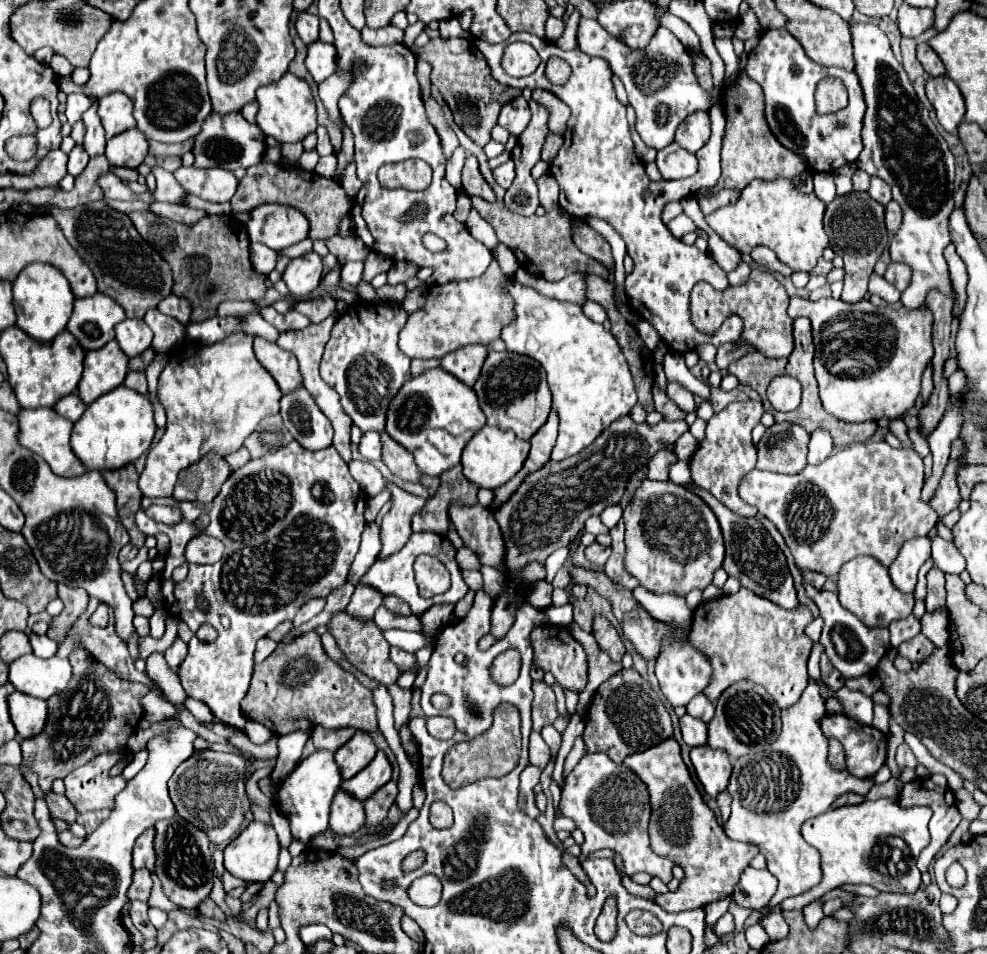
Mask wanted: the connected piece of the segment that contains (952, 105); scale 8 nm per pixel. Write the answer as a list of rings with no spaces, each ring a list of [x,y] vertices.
[[[946,75],[934,77],[926,83],[926,97],[932,103],[932,107],[936,109],[938,123],[948,133],[954,133],[956,127],[960,125],[960,121],[964,119],[964,111],[966,111],[958,85]]]

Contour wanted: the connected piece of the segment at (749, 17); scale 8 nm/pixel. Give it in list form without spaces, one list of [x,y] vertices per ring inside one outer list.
[[[751,10],[740,19],[735,29],[734,36],[742,41],[757,37],[762,31],[755,13]]]

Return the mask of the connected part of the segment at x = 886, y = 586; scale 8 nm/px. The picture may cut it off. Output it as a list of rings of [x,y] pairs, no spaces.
[[[856,557],[844,563],[838,575],[838,597],[842,607],[854,613],[868,627],[888,627],[892,621],[908,617],[914,607],[914,597],[910,593],[900,593],[892,585],[888,569],[874,557]]]

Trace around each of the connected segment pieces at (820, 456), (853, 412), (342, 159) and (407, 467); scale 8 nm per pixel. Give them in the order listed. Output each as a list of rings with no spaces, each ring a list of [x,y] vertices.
[[[816,431],[810,435],[808,449],[808,463],[818,465],[832,453],[832,437],[826,431]]]
[[[790,297],[787,309],[792,319],[806,315],[812,321],[814,329],[814,369],[820,391],[820,401],[824,409],[840,421],[860,423],[860,421],[878,421],[882,417],[896,419],[904,411],[912,409],[918,393],[920,393],[920,377],[934,357],[932,347],[932,313],[928,307],[920,309],[890,309],[890,307],[874,307],[870,301],[860,303],[844,303],[840,299],[818,299],[808,301],[802,297]]]
[[[344,123],[344,125],[342,125],[341,132],[343,134],[342,151],[337,156],[338,165],[335,172],[335,179],[338,182],[341,182],[340,174],[345,169],[345,166],[349,164],[349,162],[353,159],[354,156],[354,140],[352,131],[350,131],[350,129],[348,129],[348,126]]]
[[[380,433],[382,439],[382,461],[384,465],[404,481],[420,481],[422,473],[418,471],[414,457],[402,445],[398,445],[388,433]]]

